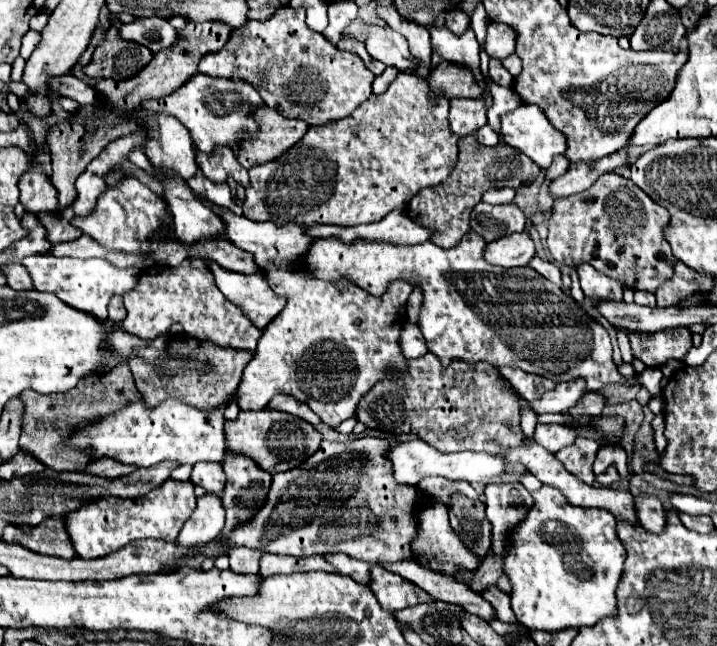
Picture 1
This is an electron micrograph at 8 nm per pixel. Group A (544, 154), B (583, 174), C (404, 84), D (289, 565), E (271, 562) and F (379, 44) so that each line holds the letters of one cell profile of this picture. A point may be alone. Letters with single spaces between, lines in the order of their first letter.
A
B
C
D E
F

